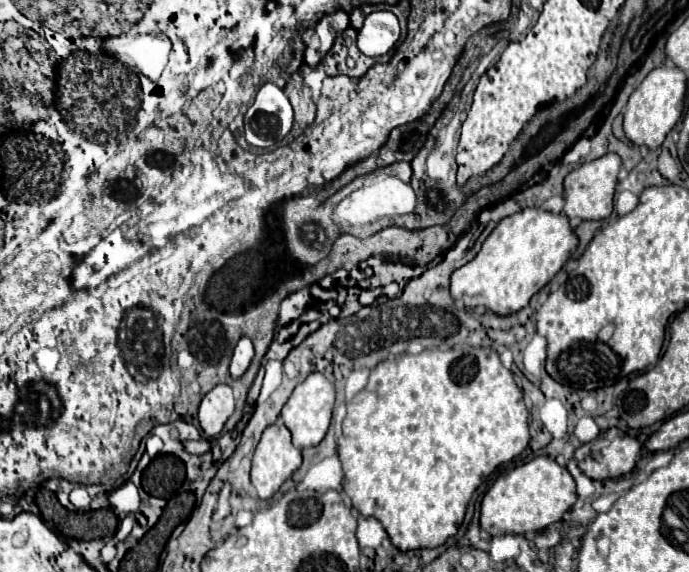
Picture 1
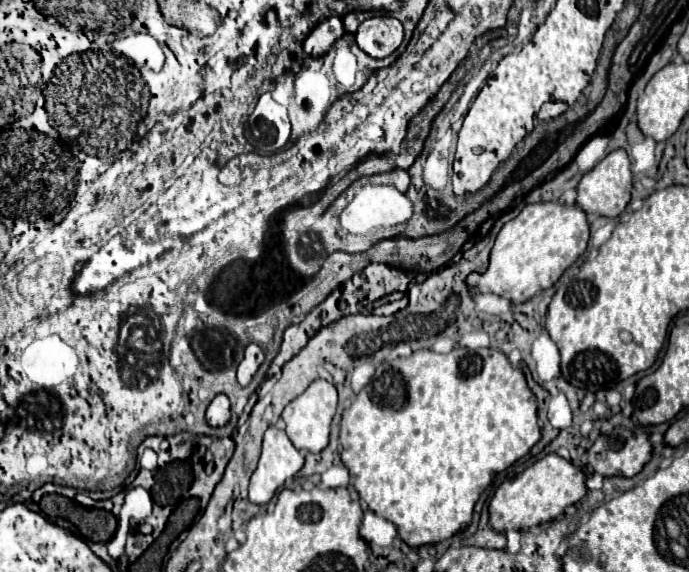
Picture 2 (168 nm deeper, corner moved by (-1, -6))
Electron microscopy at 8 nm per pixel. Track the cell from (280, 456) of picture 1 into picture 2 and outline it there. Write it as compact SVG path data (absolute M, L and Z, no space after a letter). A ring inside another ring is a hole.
M272 425L264 433L262 455L250 477L250 501L266 505L288 477L294 477L304 465L304 455L292 445L286 431Z

